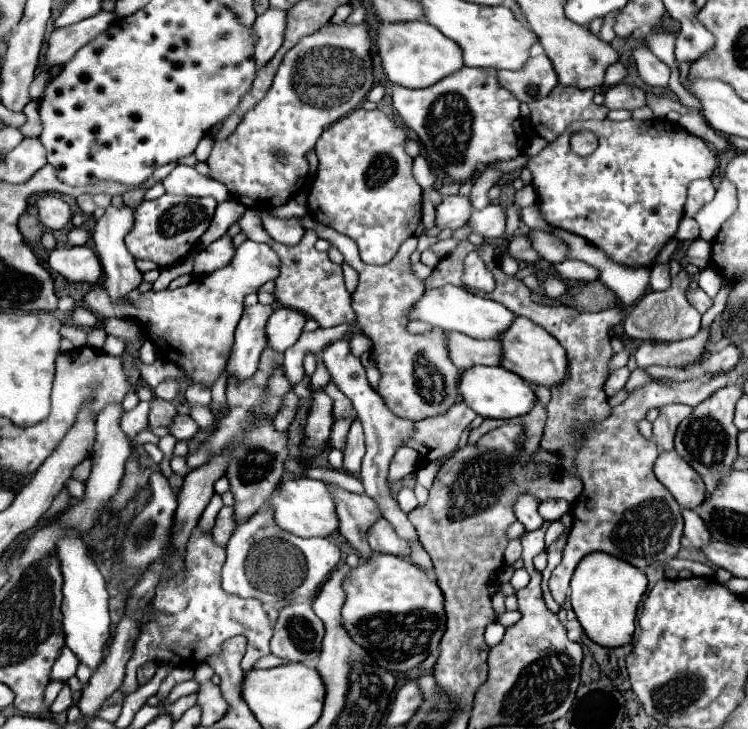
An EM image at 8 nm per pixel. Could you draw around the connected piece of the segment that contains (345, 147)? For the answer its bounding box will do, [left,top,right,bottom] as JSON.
[309,110,422,264]

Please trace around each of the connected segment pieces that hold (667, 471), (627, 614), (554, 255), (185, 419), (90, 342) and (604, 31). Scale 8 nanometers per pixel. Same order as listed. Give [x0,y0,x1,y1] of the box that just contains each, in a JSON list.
[[655,450,707,508],[571,552,647,648],[529,230,567,264],[167,414,199,440],[87,327,107,350],[599,10,620,43]]

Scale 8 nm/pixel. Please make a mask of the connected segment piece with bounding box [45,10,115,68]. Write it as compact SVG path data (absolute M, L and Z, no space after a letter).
M101 10L97 16L85 18L85 20L69 26L69 28L53 30L53 34L47 40L45 64L49 68L67 64L79 48L83 48L87 42L91 42L97 34L105 32L105 28L109 28L109 24L113 20L115 20L113 12Z

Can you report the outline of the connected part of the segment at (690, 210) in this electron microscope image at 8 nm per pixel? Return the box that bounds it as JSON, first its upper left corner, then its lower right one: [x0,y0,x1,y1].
[685,180,715,218]

